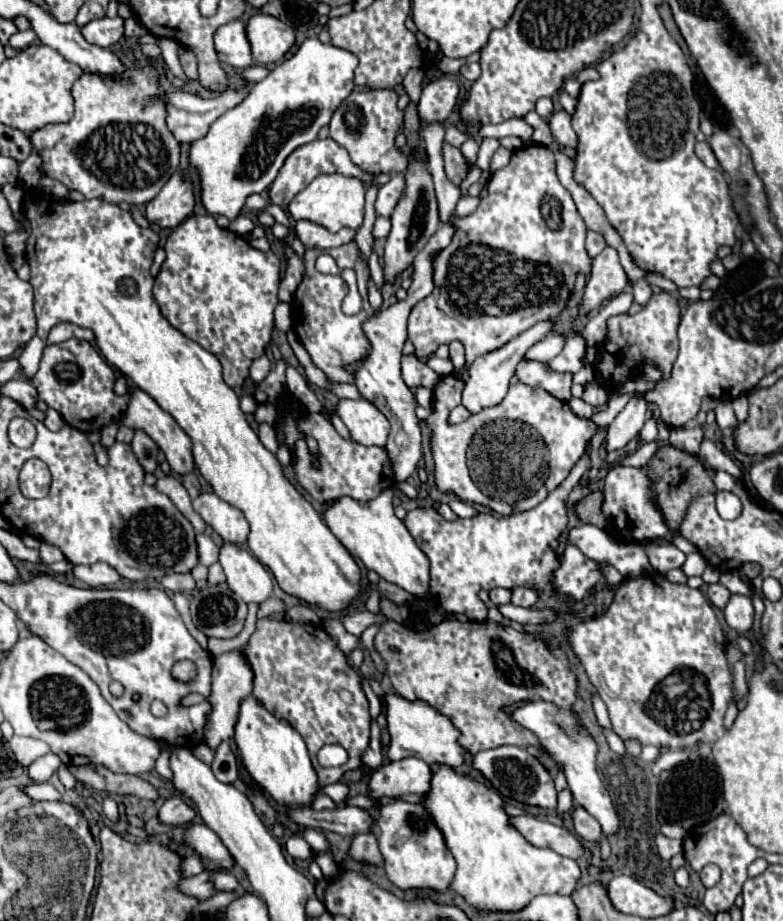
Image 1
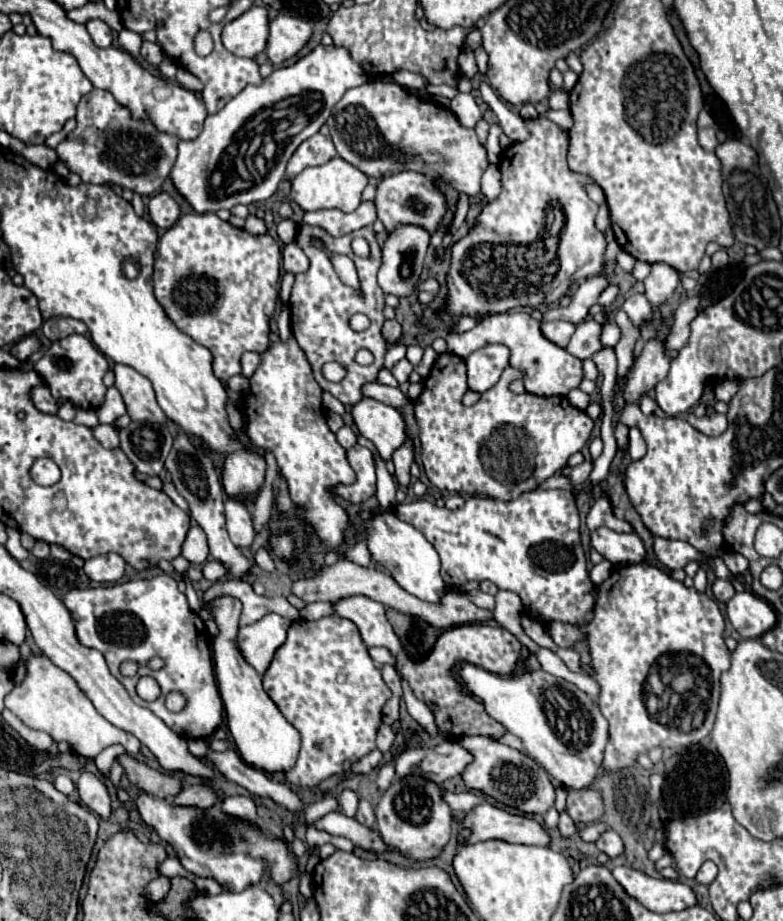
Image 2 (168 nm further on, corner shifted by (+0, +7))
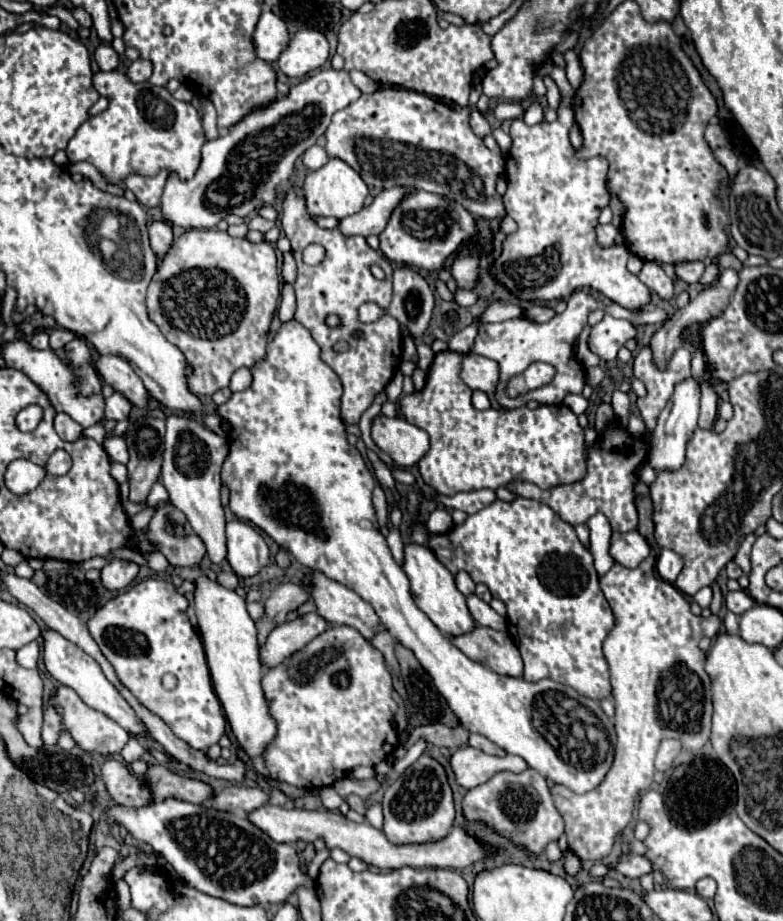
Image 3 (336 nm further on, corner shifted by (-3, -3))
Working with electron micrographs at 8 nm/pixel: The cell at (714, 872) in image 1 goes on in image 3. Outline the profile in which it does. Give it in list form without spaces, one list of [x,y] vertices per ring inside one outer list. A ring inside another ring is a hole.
[[[701,878],[697,882],[697,894],[701,898],[713,898],[715,896],[715,890],[717,890],[717,884],[713,878]]]

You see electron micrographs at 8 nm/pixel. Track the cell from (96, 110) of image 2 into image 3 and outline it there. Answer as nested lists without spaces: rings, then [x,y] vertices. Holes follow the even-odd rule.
[[[161,170],[157,176],[141,176],[141,174],[129,174],[123,180],[123,186],[129,188],[135,196],[137,202],[143,204],[145,208],[155,208],[161,202],[163,188],[167,182],[167,170]]]

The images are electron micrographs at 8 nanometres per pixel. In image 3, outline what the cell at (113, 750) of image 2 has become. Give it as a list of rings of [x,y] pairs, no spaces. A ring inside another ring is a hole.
[[[133,736],[129,742],[127,742],[127,746],[121,750],[121,758],[127,762],[127,760],[139,760],[141,756],[143,756],[143,746],[139,744],[139,740]]]

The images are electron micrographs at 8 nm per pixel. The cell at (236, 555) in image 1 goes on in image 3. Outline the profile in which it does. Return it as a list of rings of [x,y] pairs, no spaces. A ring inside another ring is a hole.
[[[169,416],[165,434],[165,454],[161,482],[169,492],[169,502],[189,520],[193,532],[205,542],[213,564],[227,558],[225,512],[221,504],[221,466],[229,454],[229,442],[187,416]]]

